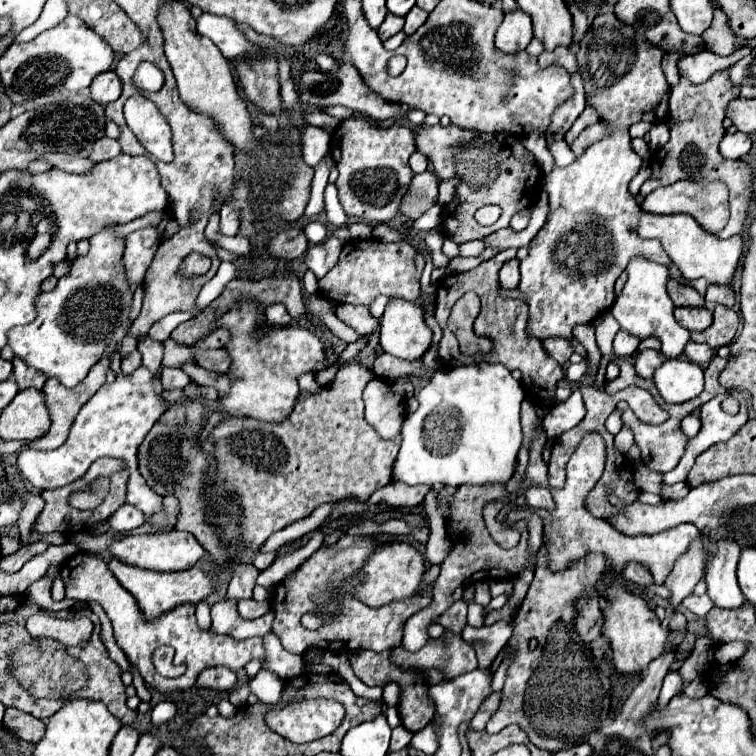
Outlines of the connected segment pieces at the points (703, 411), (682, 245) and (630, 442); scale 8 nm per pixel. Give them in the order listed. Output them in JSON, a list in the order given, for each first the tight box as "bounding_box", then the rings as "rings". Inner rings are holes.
[{"bounding_box":[662,392,748,484],"rings":[[[728,392],[722,396],[712,398],[710,402],[706,402],[700,408],[700,428],[698,434],[688,440],[686,450],[678,462],[676,468],[672,468],[670,472],[662,474],[664,476],[664,484],[676,484],[676,482],[684,482],[694,460],[698,458],[698,454],[702,454],[712,444],[722,442],[722,440],[730,440],[746,422],[748,422],[748,410],[746,410],[746,396],[742,396],[740,392]],[[726,396],[736,396],[736,400],[740,402],[740,412],[738,414],[726,414],[720,404]]]},{"bounding_box":[638,214,744,284],"rings":[[[644,214],[640,216],[638,236],[642,238],[658,238],[664,246],[670,260],[678,266],[682,276],[686,280],[706,278],[708,284],[730,284],[732,276],[736,272],[738,260],[744,250],[744,238],[732,236],[728,240],[720,240],[718,236],[706,232],[690,214],[672,214],[672,216],[652,216]]]},{"bounding_box":[614,426,634,456],"rings":[[[624,426],[624,428],[618,432],[618,436],[614,436],[614,448],[616,448],[616,452],[620,452],[622,456],[626,456],[632,446],[634,446],[634,436],[632,436],[632,432]]]}]

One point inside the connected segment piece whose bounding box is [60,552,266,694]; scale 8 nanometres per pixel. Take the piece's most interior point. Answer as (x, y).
(86, 577)

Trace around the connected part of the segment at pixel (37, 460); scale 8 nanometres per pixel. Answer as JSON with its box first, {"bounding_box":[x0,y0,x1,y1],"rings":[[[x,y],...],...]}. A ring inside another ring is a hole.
{"bounding_box":[16,366,166,518],"rings":[[[140,366],[132,376],[118,374],[112,386],[102,386],[80,408],[76,420],[70,428],[70,436],[60,448],[56,448],[56,450],[24,448],[18,454],[16,464],[18,464],[18,470],[22,472],[22,476],[32,486],[36,486],[40,490],[50,490],[50,488],[66,486],[66,484],[78,480],[80,476],[84,476],[88,466],[96,458],[102,458],[102,456],[118,458],[126,464],[126,468],[130,472],[126,502],[136,506],[138,510],[142,510],[148,518],[160,514],[162,512],[162,498],[156,492],[152,492],[152,488],[148,488],[148,484],[142,480],[142,476],[138,472],[138,460],[136,460],[140,440],[144,440],[144,436],[148,434],[148,428],[152,428],[152,424],[166,410],[162,398],[154,392],[152,380],[154,380],[152,372],[144,366]]]}

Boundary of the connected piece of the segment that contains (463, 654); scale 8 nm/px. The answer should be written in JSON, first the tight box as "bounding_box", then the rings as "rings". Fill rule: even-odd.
{"bounding_box":[392,630,478,680],"rings":[[[446,630],[442,638],[432,638],[418,652],[408,652],[404,648],[392,648],[392,662],[400,668],[426,670],[428,666],[440,668],[448,680],[466,674],[478,666],[476,652],[460,636]]]}

